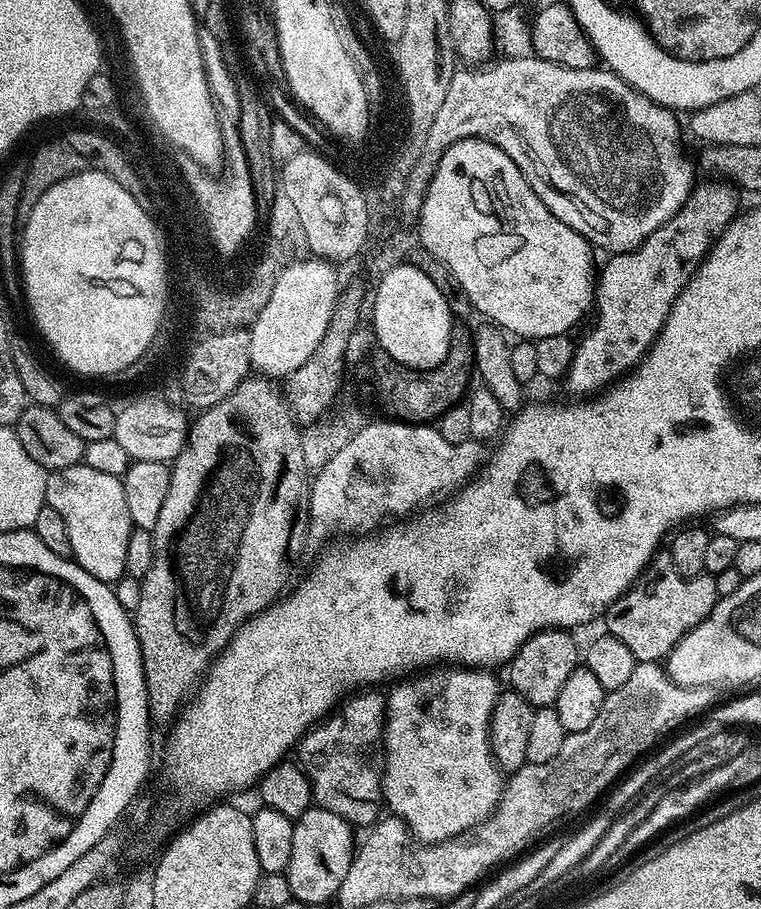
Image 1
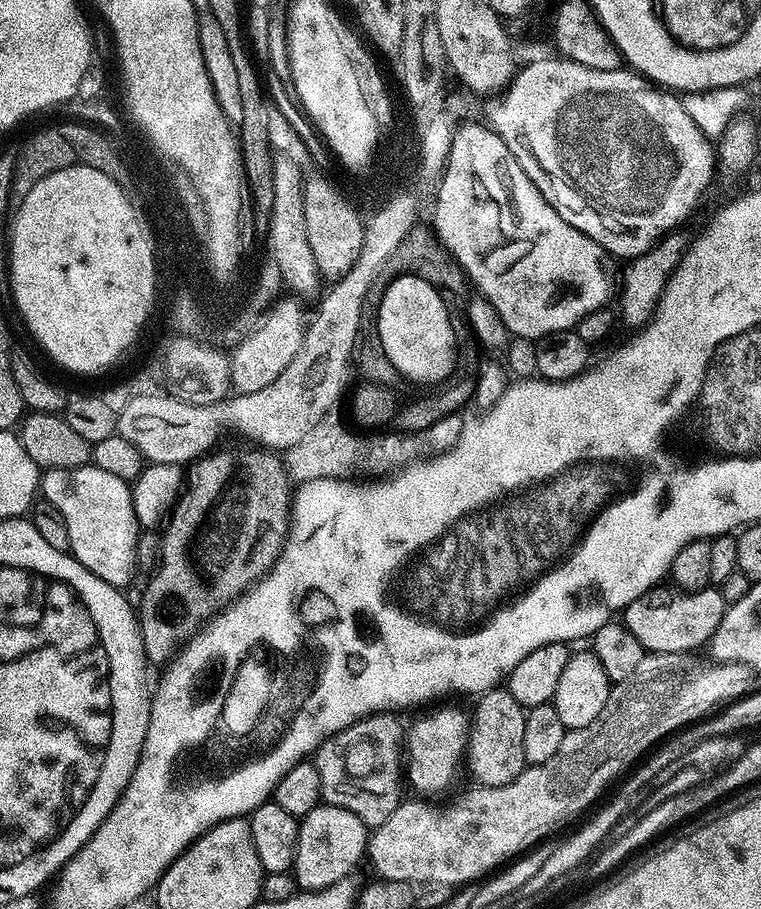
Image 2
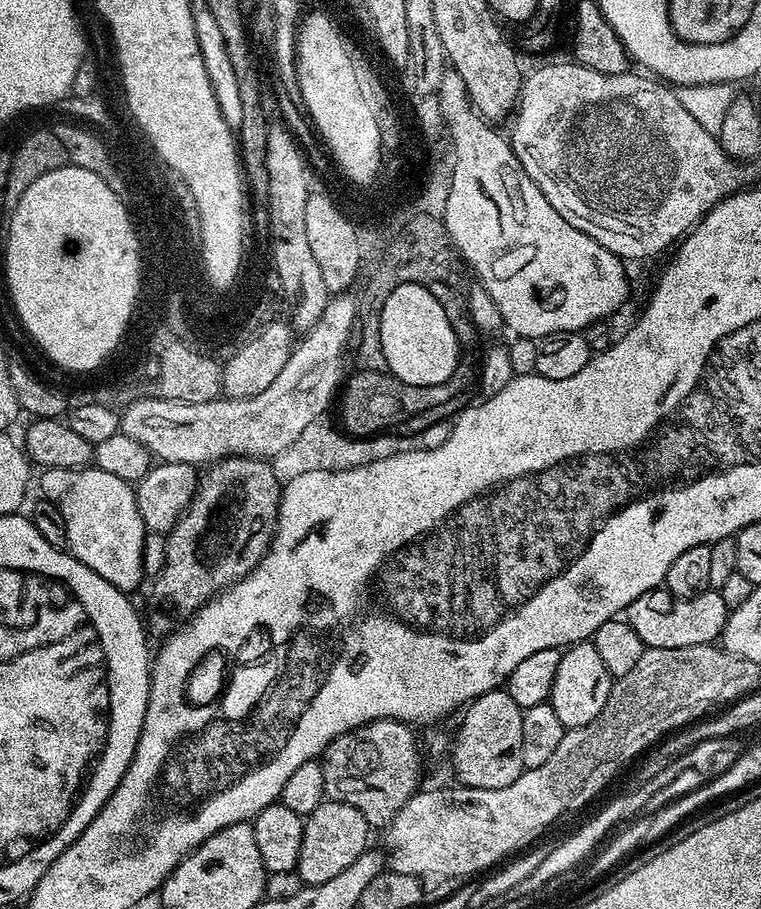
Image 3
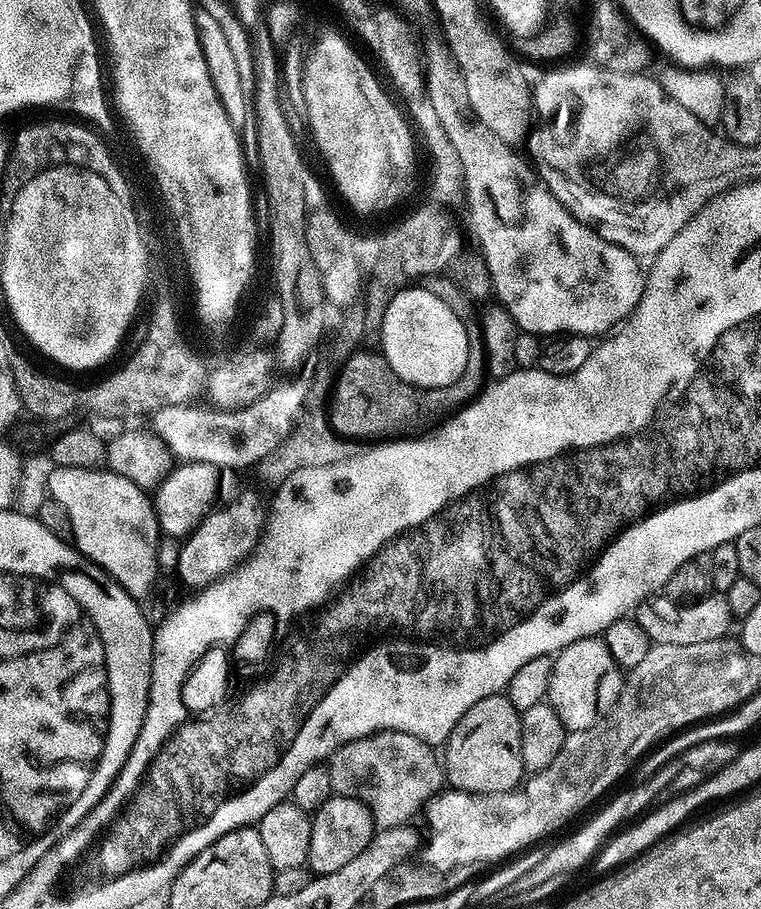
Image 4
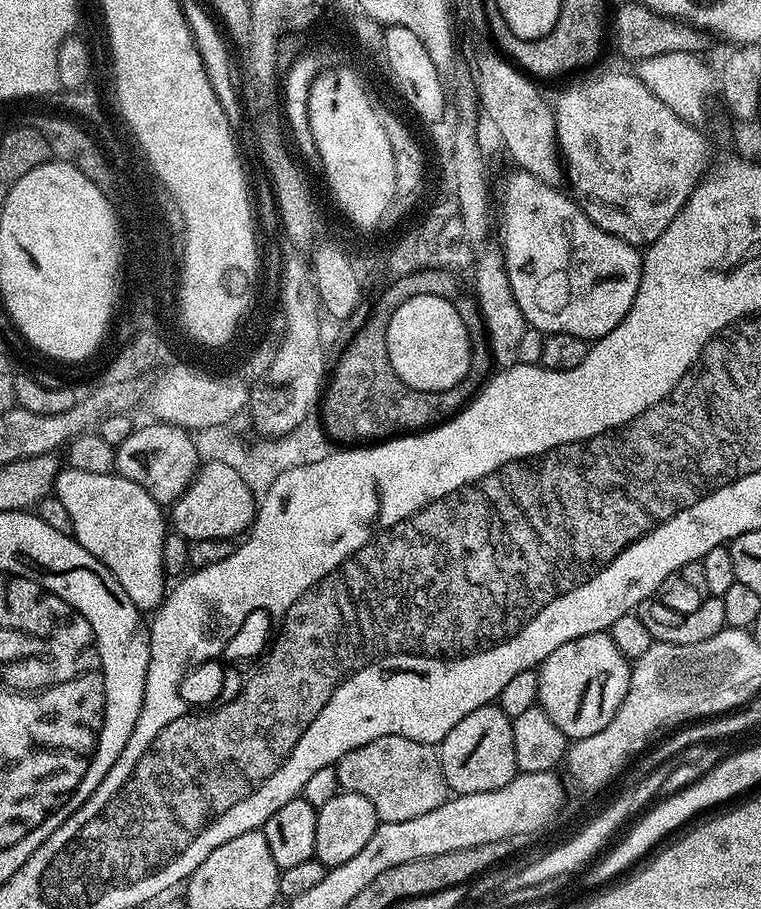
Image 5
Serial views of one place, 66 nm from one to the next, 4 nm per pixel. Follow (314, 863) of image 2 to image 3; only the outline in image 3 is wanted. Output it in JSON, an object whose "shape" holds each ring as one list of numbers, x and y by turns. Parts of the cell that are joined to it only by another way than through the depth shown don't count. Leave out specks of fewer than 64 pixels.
{"shape":[[325,799,318,810,311,812,304,821,298,865,301,881,311,886,330,882,330,878,342,874,342,870,346,870,346,866,350,866,350,862,354,862,354,858,358,858,369,847,368,832,370,833,370,825,357,808,337,800]]}

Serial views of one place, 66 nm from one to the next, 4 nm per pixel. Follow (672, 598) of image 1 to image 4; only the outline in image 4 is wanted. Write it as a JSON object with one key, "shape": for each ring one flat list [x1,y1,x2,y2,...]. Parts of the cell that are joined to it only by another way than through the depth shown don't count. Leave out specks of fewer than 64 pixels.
{"shape":[[653,594,634,610,634,619,652,640,653,644,670,646,694,646,697,642,723,640,734,624,734,617,723,594,709,594,699,600,680,603,664,594]]}

